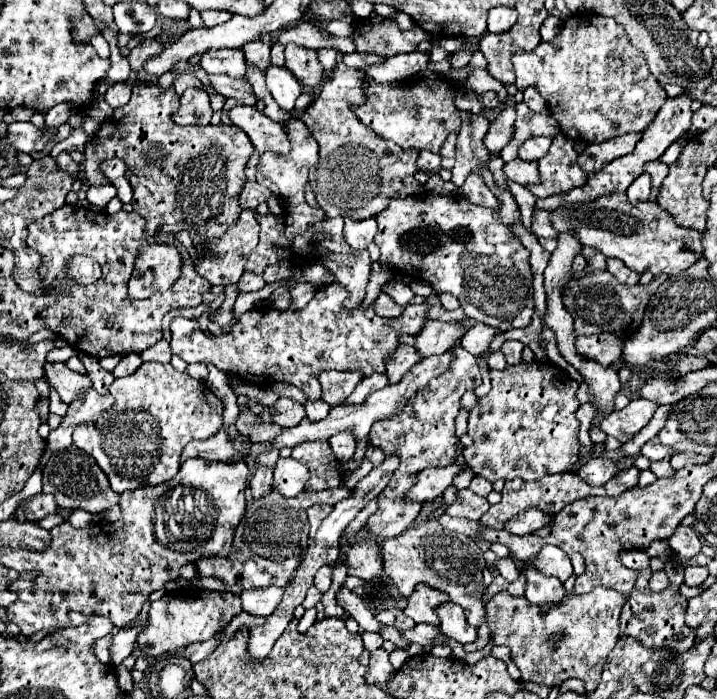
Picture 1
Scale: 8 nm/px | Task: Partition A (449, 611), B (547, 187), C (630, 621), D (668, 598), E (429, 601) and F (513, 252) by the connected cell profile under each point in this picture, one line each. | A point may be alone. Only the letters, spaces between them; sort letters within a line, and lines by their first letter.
A
B
C D
E
F

